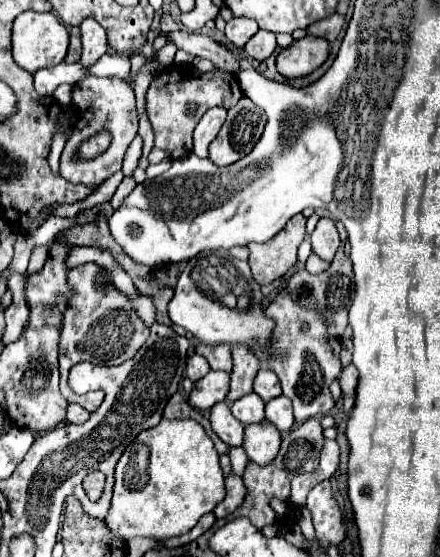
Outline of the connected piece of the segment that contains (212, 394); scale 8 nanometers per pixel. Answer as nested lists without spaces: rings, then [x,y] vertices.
[[[211,370],[207,376],[195,382],[187,402],[197,410],[209,410],[213,404],[223,402],[227,392],[229,392],[229,374]]]

